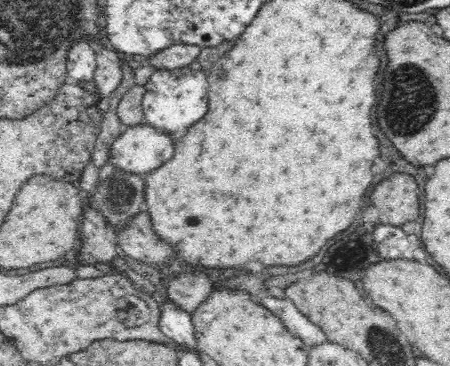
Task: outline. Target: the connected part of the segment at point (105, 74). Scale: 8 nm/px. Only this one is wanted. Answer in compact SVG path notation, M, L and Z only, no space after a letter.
M100 49L96 52L96 68L93 72L93 84L95 84L95 97L97 100L107 98L115 92L122 78L120 60L116 50Z

